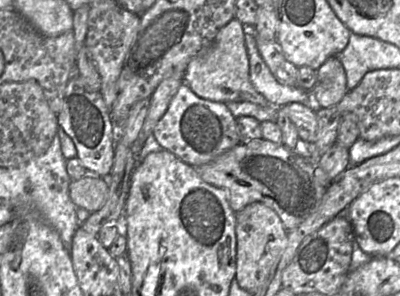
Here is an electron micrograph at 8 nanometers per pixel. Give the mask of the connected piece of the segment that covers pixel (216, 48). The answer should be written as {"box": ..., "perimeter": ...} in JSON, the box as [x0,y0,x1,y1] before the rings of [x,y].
{"box":[183,18,270,107],"perimeter":[[[235,18],[223,26],[213,41],[191,59],[183,80],[202,99],[221,103],[250,102],[262,107],[270,105],[250,81],[245,26]]]}

